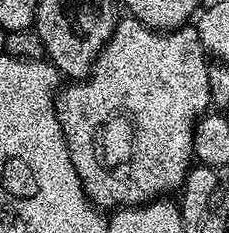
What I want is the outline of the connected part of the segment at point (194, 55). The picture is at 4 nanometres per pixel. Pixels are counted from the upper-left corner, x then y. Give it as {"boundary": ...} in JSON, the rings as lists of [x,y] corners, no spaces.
{"boundary":[[[133,17],[119,18],[118,24],[114,26],[112,37],[104,45],[99,53],[98,60],[90,74],[81,82],[74,81],[63,86],[57,92],[54,108],[56,117],[60,121],[60,129],[64,133],[64,141],[68,145],[68,153],[72,157],[72,165],[82,182],[84,193],[89,197],[90,202],[99,209],[121,209],[124,207],[137,207],[149,203],[151,199],[169,196],[170,191],[177,192],[182,184],[186,182],[186,175],[190,172],[194,158],[194,127],[198,120],[211,110],[210,82],[208,81],[208,55],[202,45],[202,38],[198,35],[198,28],[194,25],[177,27],[175,31],[153,31],[150,27],[144,26],[139,19]]]}

